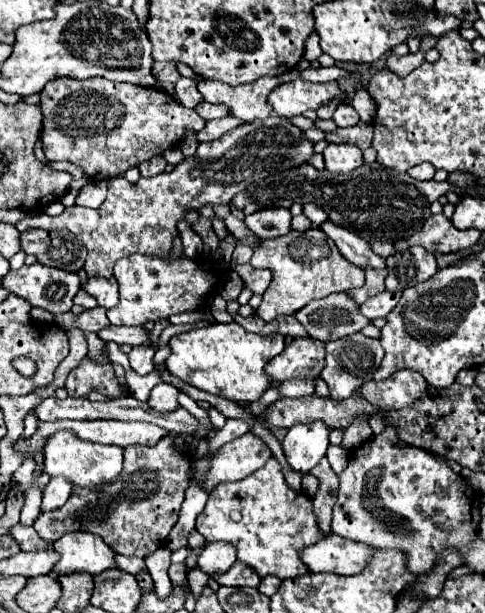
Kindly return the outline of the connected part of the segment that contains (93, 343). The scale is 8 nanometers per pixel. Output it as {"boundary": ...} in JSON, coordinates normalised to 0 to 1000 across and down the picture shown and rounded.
{"boundary":[[[190,545],[190,551],[177,551],[177,558],[181,558],[181,581],[186,581],[190,587],[198,587],[198,591],[223,591],[223,584],[210,581],[214,558],[206,558],[198,545]]]}

